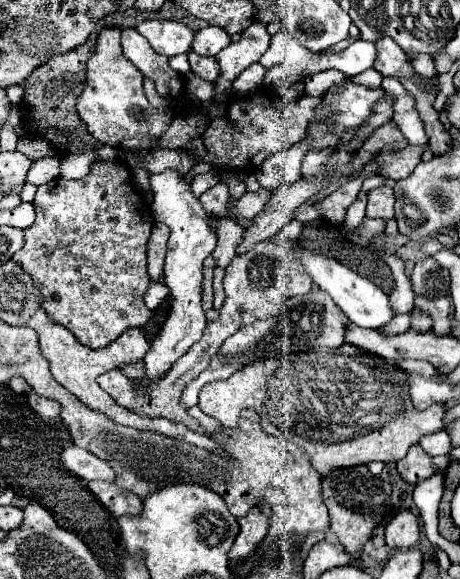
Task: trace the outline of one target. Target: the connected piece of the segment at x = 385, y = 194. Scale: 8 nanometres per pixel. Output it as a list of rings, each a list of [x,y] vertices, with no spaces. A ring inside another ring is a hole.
[[[390,186],[374,188],[366,196],[368,196],[368,204],[366,204],[368,218],[382,218],[386,222],[394,218],[394,192]]]

